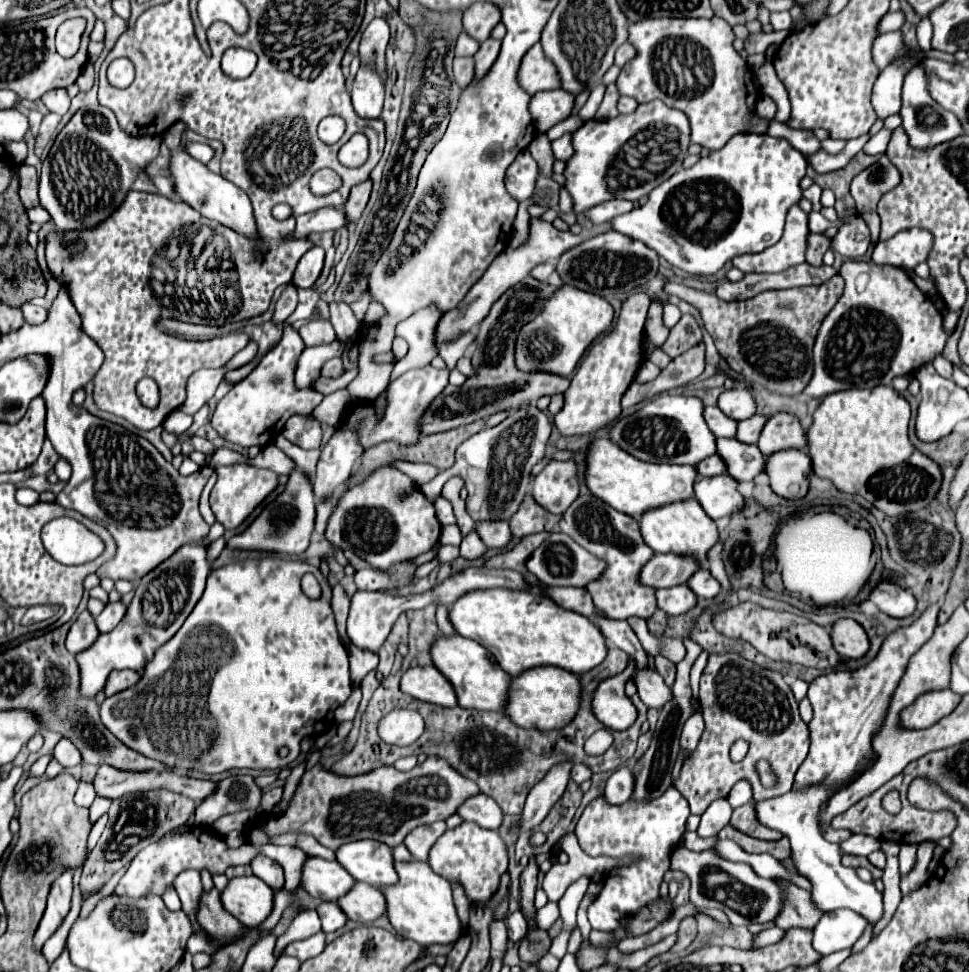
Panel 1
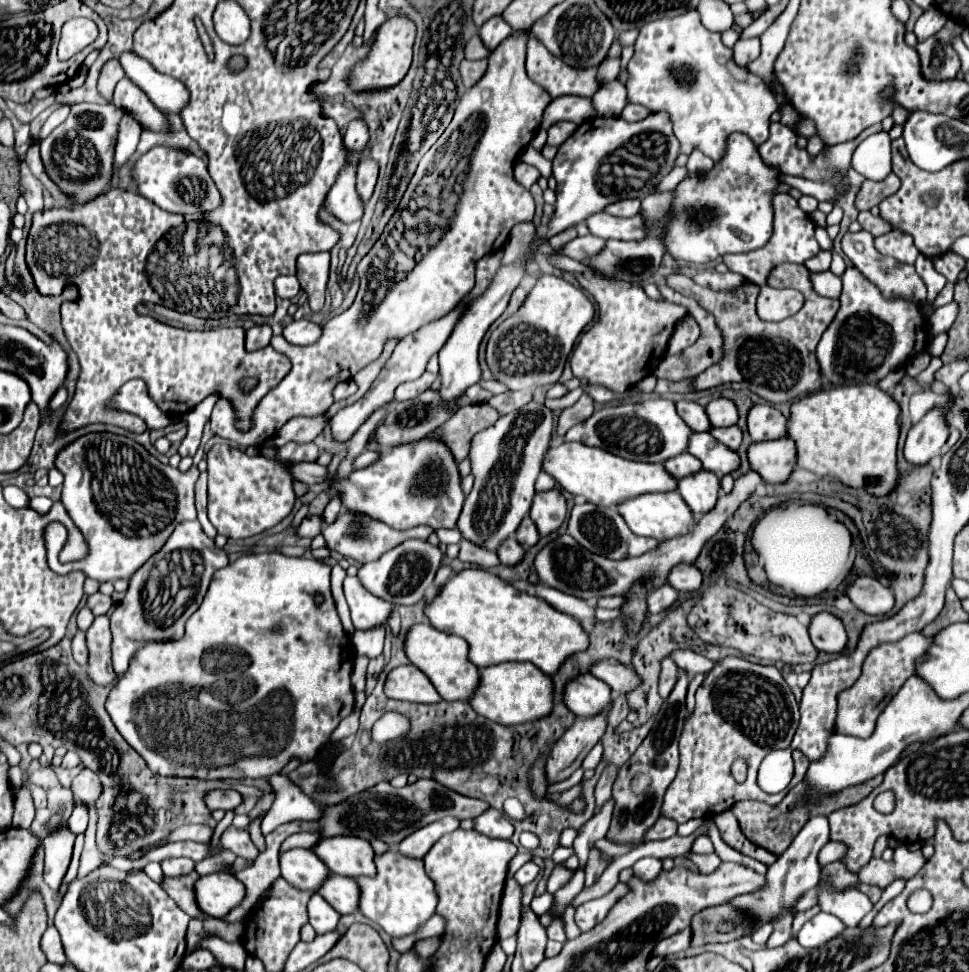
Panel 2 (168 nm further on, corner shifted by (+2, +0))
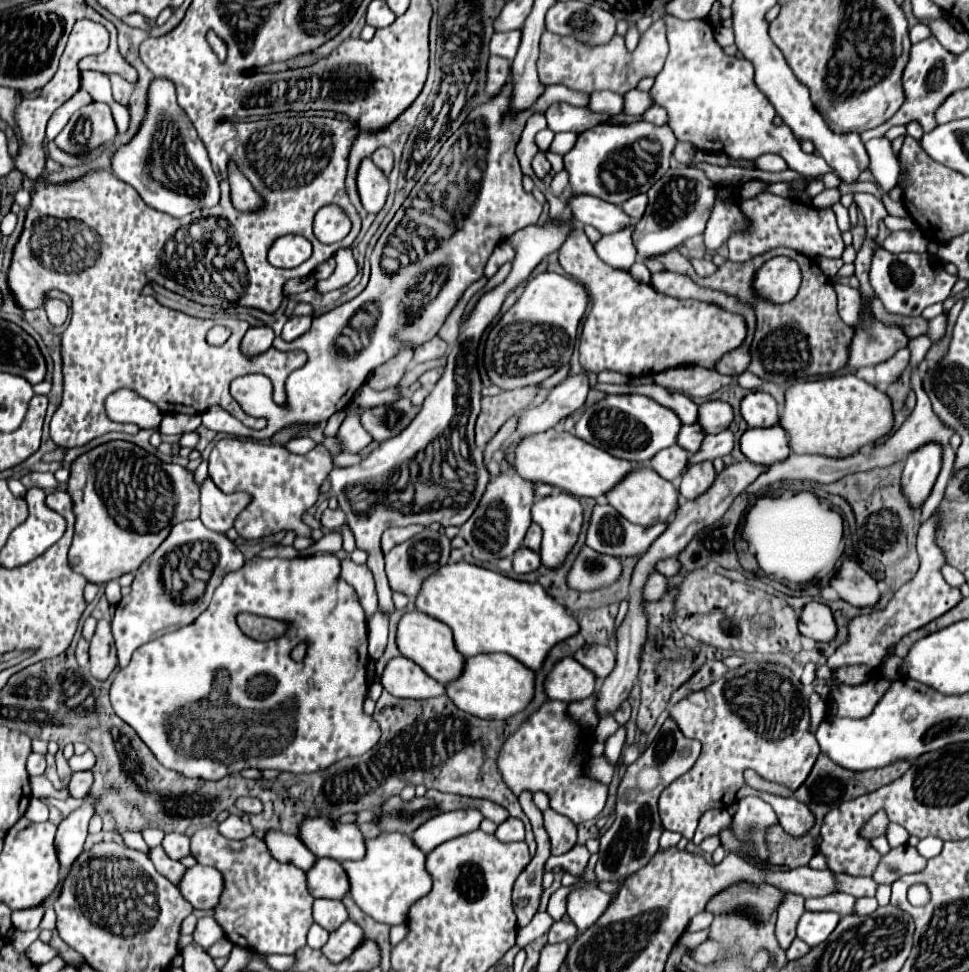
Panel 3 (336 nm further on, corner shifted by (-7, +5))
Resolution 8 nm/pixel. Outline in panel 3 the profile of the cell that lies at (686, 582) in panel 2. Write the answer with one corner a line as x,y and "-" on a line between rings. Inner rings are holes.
675,557
673,559
665,559
665,561
657,563
657,571
663,573
665,577
673,577
673,575
677,575
681,571
681,563

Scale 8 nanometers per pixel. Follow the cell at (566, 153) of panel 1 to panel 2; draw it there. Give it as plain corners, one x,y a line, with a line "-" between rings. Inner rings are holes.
574,122
552,124
552,128
548,128
548,144
560,146
564,140
568,140
568,136
572,136
572,132
574,132
576,128
578,128
578,124
574,124

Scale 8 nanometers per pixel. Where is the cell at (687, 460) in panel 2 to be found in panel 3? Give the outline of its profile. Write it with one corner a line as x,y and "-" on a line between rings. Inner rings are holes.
673,445
673,447
667,447
665,451
659,451
651,461
649,465
665,479
673,481
673,483
679,483
683,471
689,467
689,453
685,449
681,449
679,445

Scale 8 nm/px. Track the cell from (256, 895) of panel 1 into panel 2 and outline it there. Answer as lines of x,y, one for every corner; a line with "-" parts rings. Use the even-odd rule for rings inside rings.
226,872
200,876
200,880
196,880
194,884
194,892
200,910
214,918
226,916
244,898
244,886

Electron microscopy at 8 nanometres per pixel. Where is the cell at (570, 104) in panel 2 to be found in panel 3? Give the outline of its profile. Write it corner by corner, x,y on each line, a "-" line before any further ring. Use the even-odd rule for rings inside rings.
595,91
589,95
589,111
617,115
621,113
621,95
613,91

